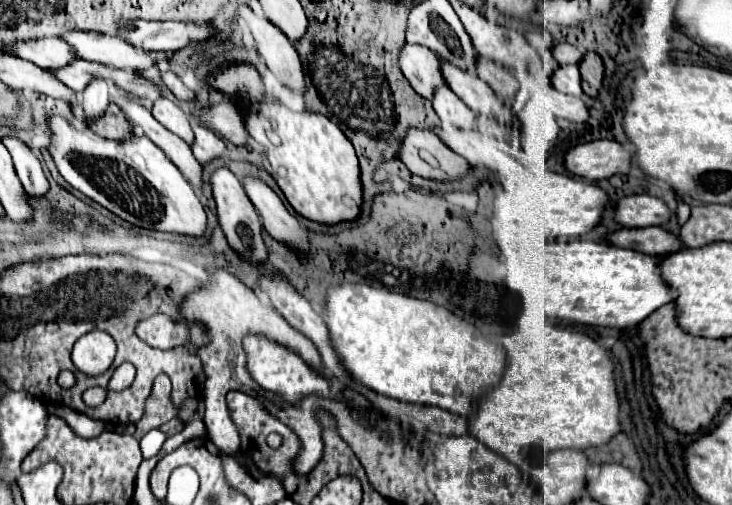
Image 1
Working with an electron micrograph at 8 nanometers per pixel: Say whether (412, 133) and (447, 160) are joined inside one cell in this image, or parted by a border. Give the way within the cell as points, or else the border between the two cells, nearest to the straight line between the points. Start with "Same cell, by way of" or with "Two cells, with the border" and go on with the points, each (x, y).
Same cell, by way of (430, 148)

